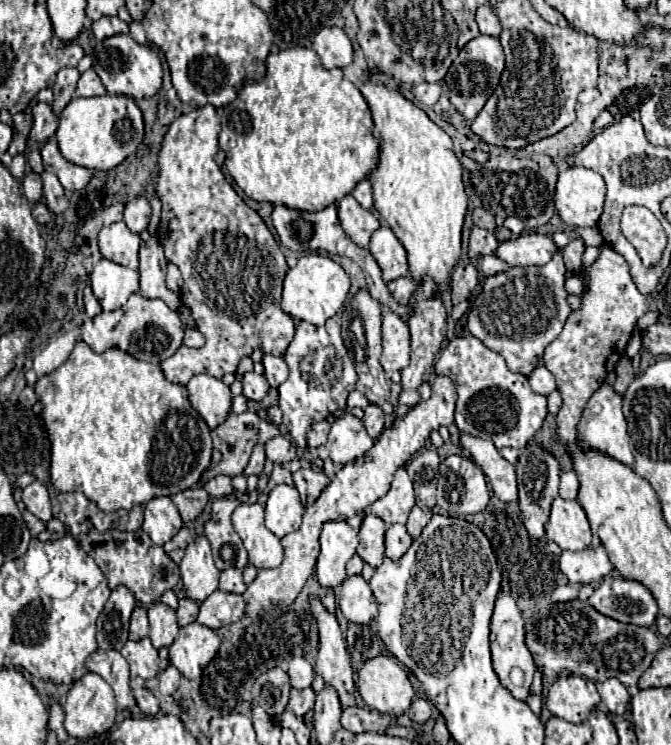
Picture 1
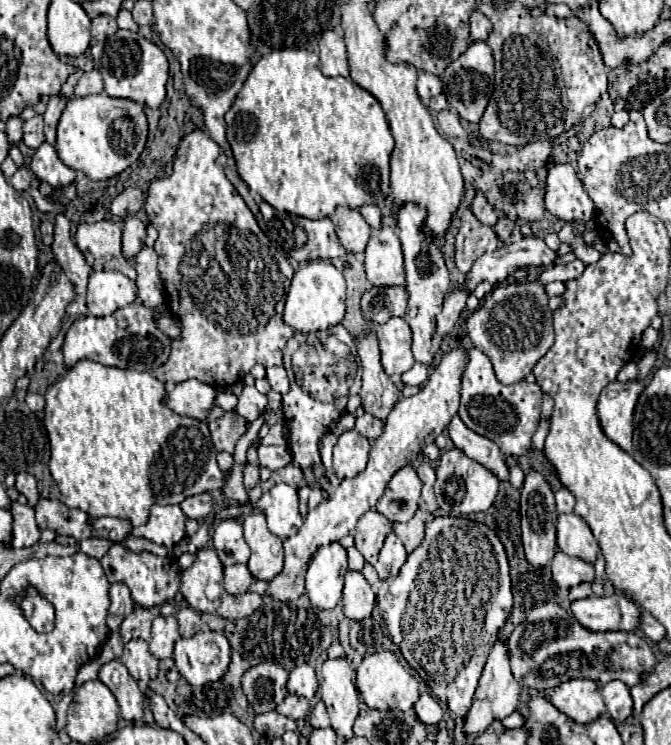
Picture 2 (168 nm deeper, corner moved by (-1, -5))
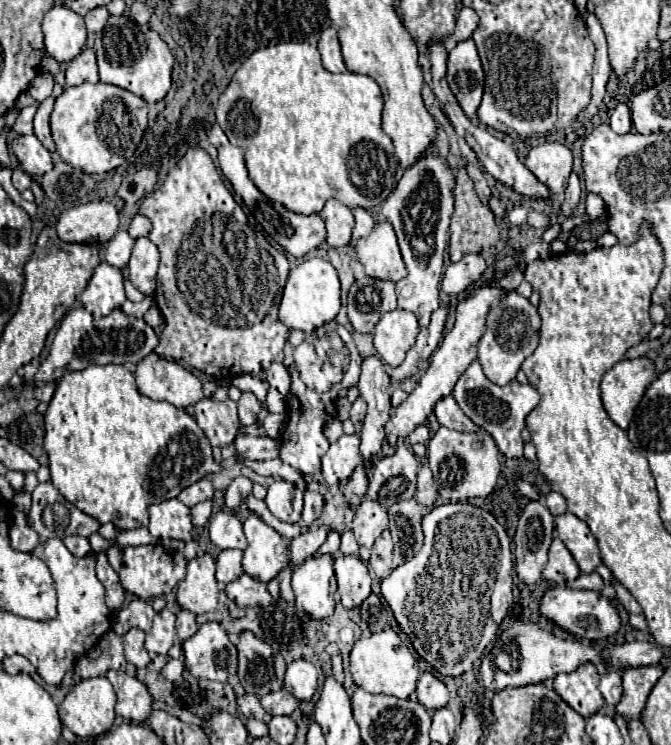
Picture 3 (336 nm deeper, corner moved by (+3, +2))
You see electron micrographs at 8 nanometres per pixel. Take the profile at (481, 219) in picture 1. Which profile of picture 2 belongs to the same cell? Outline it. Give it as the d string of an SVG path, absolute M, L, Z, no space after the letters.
M477 190L477 194L475 194L475 200L473 200L471 210L475 212L475 216L477 216L479 222L483 222L487 226L495 226L497 224L497 214L495 214L493 206L487 202L487 198L483 196L481 190Z

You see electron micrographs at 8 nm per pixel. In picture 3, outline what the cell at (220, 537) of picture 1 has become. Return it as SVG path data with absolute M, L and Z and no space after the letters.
M213 513L209 519L209 539L219 549L247 549L241 521L231 513Z

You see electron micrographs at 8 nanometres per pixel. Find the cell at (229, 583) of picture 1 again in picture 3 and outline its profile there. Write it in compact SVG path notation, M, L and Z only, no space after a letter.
M227 549L227 551L219 553L219 557L217 557L217 581L221 585L235 581L243 573L241 557L243 557L243 551L239 551L239 549Z

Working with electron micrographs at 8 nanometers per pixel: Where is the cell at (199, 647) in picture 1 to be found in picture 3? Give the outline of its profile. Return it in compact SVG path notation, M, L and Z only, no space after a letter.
M203 623L193 637L183 641L183 655L185 655L185 667L195 679L225 683L229 675L235 673L237 667L237 649L229 641L225 629L219 623Z

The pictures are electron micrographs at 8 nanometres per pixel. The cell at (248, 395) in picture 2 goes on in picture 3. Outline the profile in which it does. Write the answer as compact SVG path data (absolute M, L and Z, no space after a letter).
M243 391L241 399L239 399L239 421L243 427L249 427L257 421L257 415L261 413L261 403L253 393Z

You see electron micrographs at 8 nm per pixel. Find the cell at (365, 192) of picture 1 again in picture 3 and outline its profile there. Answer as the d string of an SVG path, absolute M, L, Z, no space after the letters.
M355 207L353 209L353 215L355 215L355 231L353 231L353 243L365 235L371 233L371 229L375 227L375 221L371 217L371 213L363 207Z

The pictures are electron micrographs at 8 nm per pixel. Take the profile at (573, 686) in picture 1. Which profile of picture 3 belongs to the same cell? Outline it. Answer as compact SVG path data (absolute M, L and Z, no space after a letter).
M591 663L579 665L573 673L561 673L553 679L555 693L559 693L559 697L585 719L605 705L597 685L599 671Z

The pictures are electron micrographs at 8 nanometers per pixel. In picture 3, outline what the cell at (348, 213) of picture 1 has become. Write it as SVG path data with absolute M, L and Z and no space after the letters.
M329 199L319 215L325 221L325 227L327 227L327 243L331 247L341 249L341 247L345 247L345 245L351 243L355 219L353 219L353 211L349 207L345 207L337 199Z

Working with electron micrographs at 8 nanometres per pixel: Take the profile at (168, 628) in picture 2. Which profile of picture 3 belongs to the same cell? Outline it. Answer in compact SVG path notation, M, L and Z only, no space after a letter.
M163 609L155 615L151 631L146 634L145 648L149 655L167 655L169 647L177 641L175 615L169 609Z

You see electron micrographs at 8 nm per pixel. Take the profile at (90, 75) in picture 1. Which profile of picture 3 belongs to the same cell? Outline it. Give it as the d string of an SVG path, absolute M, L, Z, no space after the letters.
M85 49L79 57L75 57L65 71L65 79L67 79L67 87L81 85L81 83L99 83L95 51Z

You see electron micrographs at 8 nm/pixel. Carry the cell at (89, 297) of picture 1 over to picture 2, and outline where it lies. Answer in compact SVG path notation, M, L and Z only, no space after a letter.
M57 214L55 218L55 242L51 248L59 266L63 268L67 278L75 284L75 292L85 294L91 268L83 260L83 254L79 252L79 248L75 248L69 234L69 220L63 214Z

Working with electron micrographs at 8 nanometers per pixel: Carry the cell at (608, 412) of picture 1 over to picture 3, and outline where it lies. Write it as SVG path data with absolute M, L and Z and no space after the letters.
M639 357L633 361L619 361L601 381L601 399L609 419L627 429L635 407L639 405L647 385L653 381L655 365L651 359Z

